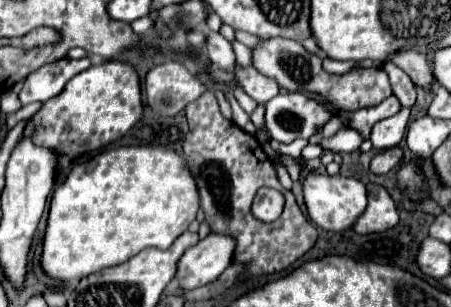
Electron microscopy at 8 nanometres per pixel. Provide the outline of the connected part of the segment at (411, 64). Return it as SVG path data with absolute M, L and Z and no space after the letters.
M404 50L404 52L394 52L386 62L396 64L402 68L418 86L428 90L428 84L432 82L432 74L426 64L426 56L418 50Z

